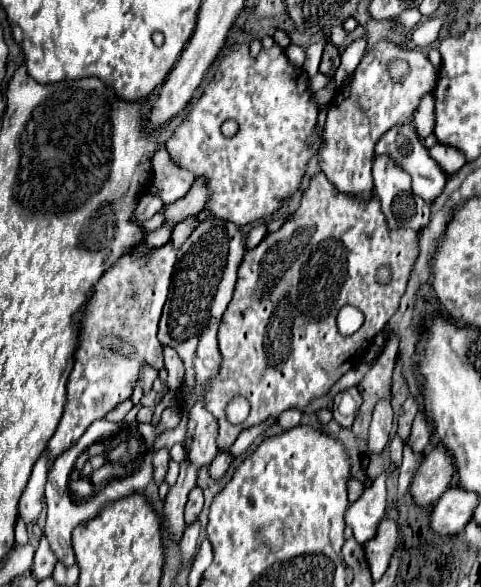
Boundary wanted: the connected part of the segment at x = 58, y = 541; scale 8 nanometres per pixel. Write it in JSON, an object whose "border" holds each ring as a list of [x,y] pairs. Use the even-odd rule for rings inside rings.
{"border":[[[47,488],[47,526],[45,526],[45,536],[51,544],[51,550],[55,556],[65,562],[67,566],[75,564],[75,554],[73,554],[73,544],[71,544],[71,530],[83,522],[93,518],[99,508],[105,504],[103,500],[111,500],[113,496],[105,494],[95,494],[89,502],[63,502],[63,496],[55,492],[55,488]]]}

